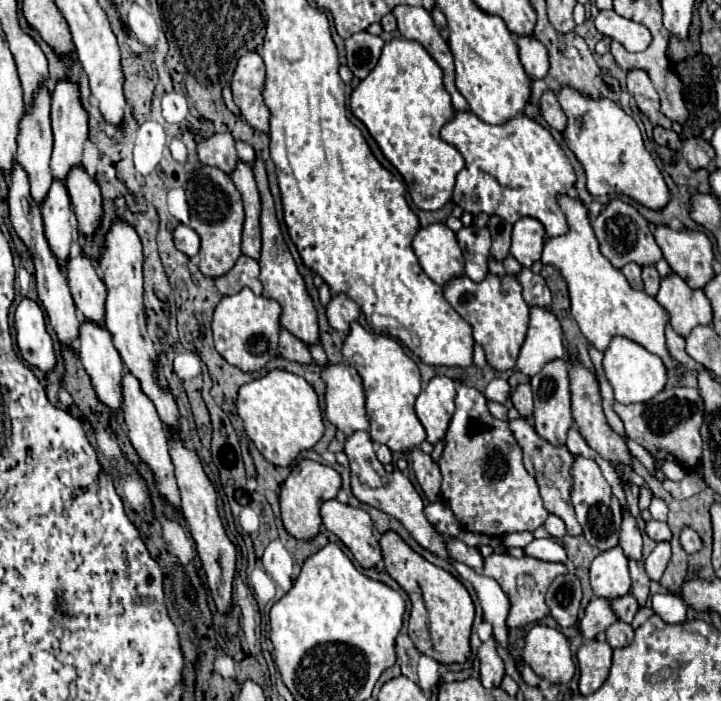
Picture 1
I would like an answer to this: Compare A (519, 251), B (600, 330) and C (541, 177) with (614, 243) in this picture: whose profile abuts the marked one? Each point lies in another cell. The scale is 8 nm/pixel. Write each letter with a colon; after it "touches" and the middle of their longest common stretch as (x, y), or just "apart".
A: apart
B: touches (599, 248)
C: apart

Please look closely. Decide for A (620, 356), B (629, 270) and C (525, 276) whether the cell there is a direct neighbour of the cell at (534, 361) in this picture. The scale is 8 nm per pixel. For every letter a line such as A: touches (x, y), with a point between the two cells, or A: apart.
A: apart
B: apart
C: touches (541, 307)

